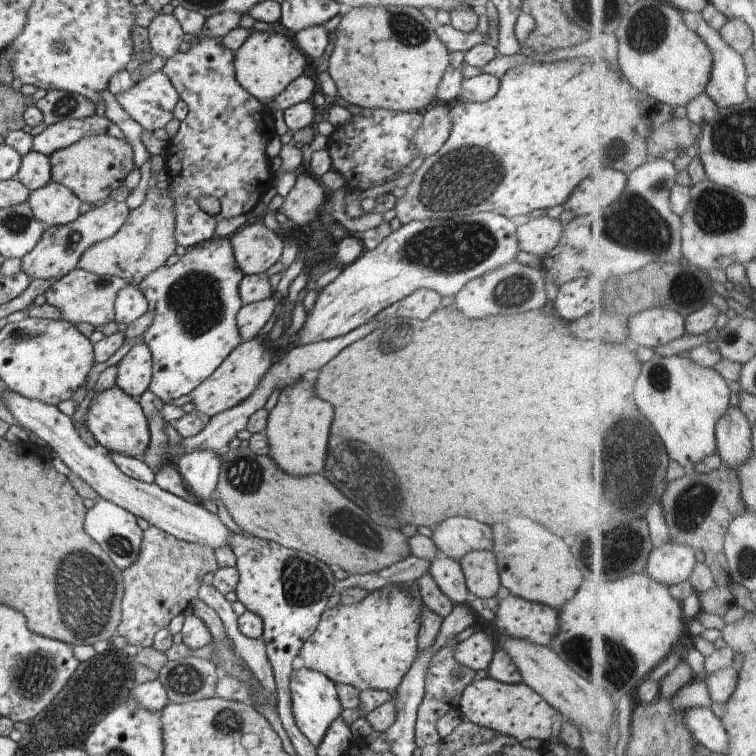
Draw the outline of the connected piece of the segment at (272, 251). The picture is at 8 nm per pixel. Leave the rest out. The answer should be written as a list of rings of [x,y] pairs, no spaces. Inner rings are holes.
[[[262,222],[250,224],[250,226],[243,226],[240,232],[235,232],[228,237],[231,244],[232,254],[239,271],[243,275],[256,275],[266,273],[266,271],[280,261],[282,256],[285,241],[278,236],[274,231],[266,228]]]

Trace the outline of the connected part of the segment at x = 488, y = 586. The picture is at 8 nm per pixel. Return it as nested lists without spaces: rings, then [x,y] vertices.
[[[491,551],[468,552],[458,562],[472,598],[491,598],[501,594],[499,570]]]

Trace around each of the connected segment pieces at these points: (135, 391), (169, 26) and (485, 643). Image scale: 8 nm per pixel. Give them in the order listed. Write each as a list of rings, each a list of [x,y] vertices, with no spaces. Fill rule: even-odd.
[[[137,343],[117,366],[115,385],[126,394],[138,399],[149,390],[153,378],[153,361],[150,348],[145,343]]]
[[[158,14],[148,26],[152,52],[164,59],[170,59],[179,52],[186,34],[174,14]]]
[[[476,632],[454,646],[454,660],[471,670],[488,669],[494,656],[494,640],[486,632]]]

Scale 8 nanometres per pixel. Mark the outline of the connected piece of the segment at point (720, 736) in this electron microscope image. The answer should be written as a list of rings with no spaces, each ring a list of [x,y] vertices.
[[[711,707],[688,709],[686,722],[702,745],[714,753],[730,754],[730,748],[732,748],[730,730],[726,728],[723,718],[720,718]]]

